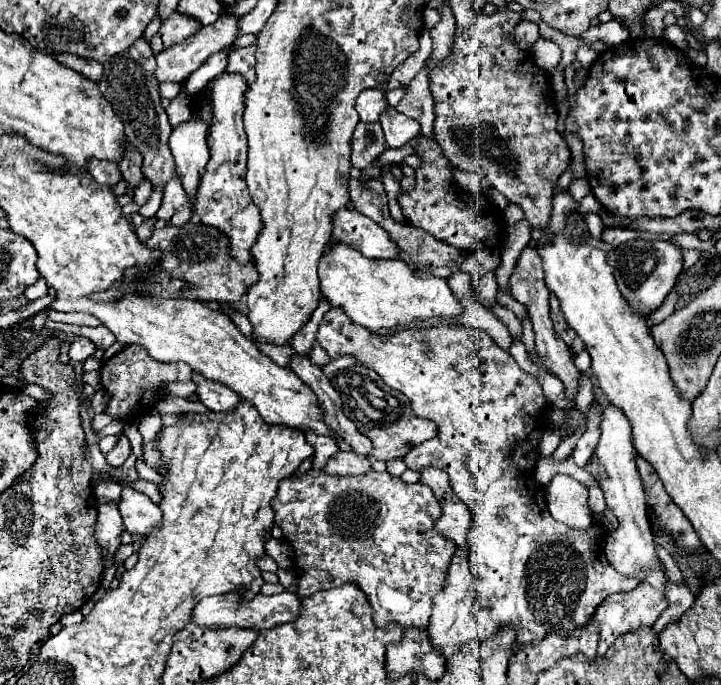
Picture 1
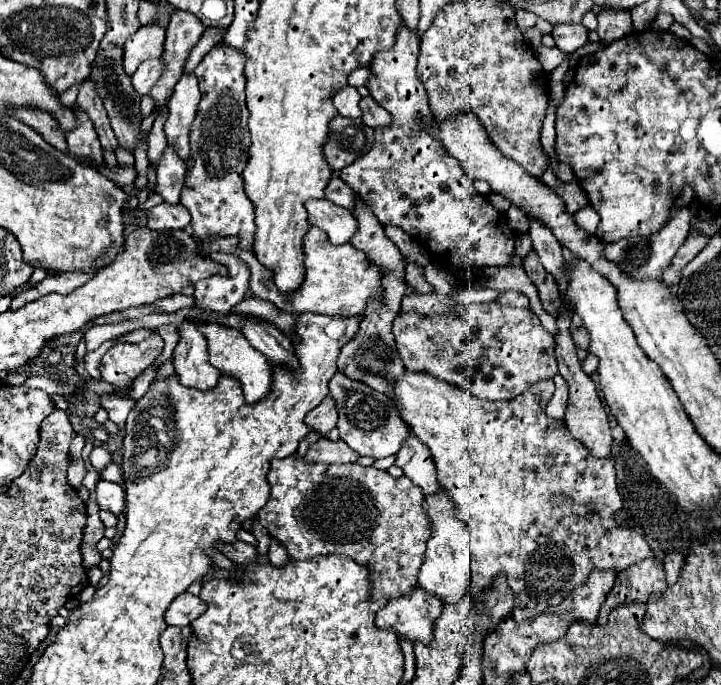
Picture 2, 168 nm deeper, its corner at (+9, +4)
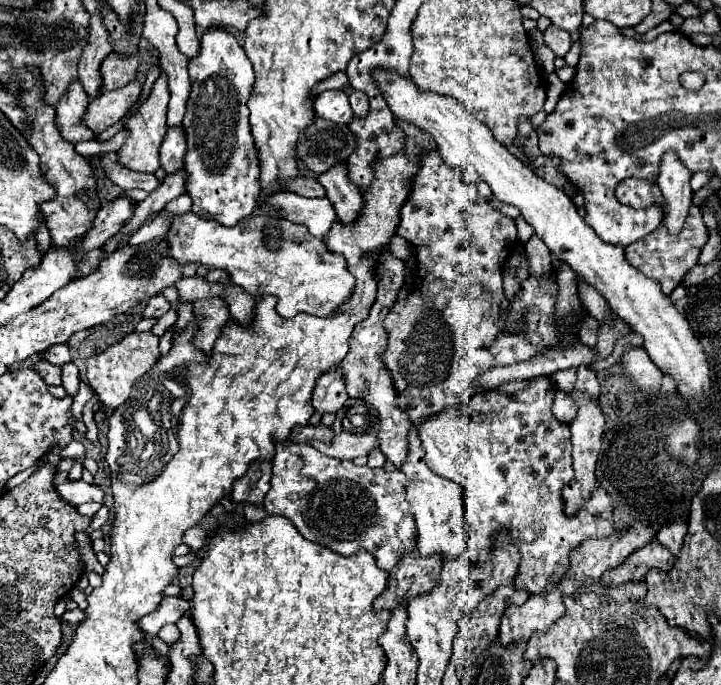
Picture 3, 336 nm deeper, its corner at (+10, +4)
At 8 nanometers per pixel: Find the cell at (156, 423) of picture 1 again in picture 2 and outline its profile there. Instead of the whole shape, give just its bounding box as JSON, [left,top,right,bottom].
[67,460,85,488]

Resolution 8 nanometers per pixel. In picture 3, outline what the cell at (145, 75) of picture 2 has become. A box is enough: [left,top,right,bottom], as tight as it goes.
[86,80,142,134]

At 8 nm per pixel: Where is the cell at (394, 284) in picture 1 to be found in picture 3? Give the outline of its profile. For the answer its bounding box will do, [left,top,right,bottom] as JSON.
[166,212,354,318]

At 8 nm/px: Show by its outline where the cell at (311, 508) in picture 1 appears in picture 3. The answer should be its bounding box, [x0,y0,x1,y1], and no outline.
[264,440,416,574]

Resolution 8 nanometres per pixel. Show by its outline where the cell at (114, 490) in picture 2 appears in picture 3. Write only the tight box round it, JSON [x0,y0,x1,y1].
[56,480,104,506]

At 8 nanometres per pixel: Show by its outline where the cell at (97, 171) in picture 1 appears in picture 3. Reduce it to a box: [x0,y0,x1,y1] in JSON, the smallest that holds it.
[56,82,94,144]

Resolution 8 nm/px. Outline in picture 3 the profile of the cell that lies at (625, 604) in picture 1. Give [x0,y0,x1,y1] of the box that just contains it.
[602,538,670,588]

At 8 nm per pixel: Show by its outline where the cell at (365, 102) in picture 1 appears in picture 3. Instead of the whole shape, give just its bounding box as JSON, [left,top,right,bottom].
[314,90,354,124]

